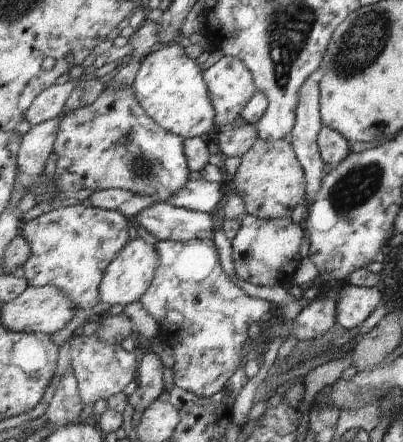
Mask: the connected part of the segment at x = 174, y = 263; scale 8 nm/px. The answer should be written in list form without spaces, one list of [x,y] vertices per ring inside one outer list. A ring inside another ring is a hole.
[[[196,239],[181,243],[158,240],[155,247],[160,252],[160,267],[152,286],[140,299],[140,303],[159,325],[158,337],[174,351],[176,361],[171,367],[174,373],[173,383],[203,397],[214,396],[228,385],[229,379],[252,354],[249,327],[255,321],[263,321],[271,304],[255,299],[231,281],[221,267],[217,247],[212,241]]]

